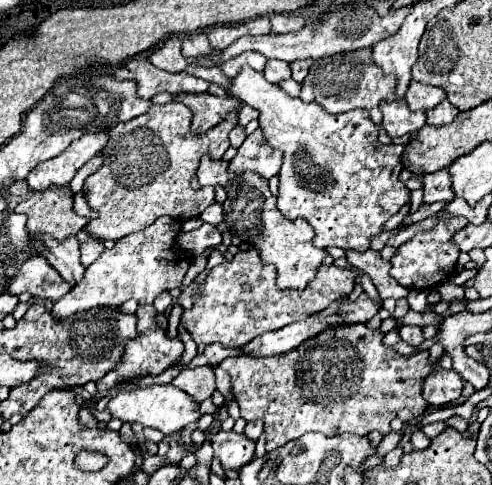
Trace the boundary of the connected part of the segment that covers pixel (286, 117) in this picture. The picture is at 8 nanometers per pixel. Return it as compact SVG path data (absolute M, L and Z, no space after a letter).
M242 67L236 77L230 79L226 89L232 97L260 111L260 129L266 135L266 141L282 149L284 163L278 173L278 209L284 217L296 219L304 217L314 229L314 245L324 247L342 247L344 251L370 249L370 239L382 233L382 225L396 215L408 201L410 191L398 179L402 171L402 153L404 145L382 145L378 141L378 127L372 123L366 109L352 109L340 115L330 115L318 103L304 103L298 97L290 97L278 85L272 85L264 79L262 73L252 67Z

